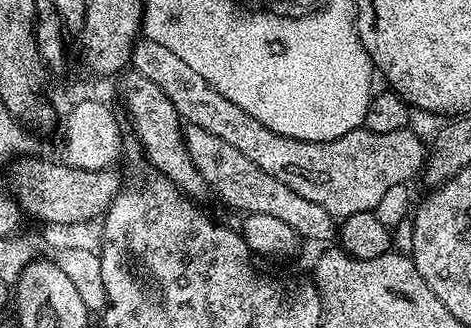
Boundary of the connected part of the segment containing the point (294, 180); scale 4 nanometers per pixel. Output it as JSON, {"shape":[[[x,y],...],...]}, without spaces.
{"shape":[[[147,37],[137,39],[132,50],[131,66],[142,73],[142,77],[150,77],[150,81],[154,81],[154,85],[158,85],[170,101],[174,101],[174,109],[178,109],[185,124],[206,129],[206,133],[214,133],[214,137],[222,137],[226,145],[234,145],[234,149],[254,161],[258,169],[278,177],[282,185],[301,197],[322,205],[322,209],[337,220],[354,213],[375,211],[387,191],[408,185],[404,183],[410,182],[415,175],[417,178],[424,170],[426,143],[412,129],[394,133],[361,129],[334,141],[302,141],[274,133],[274,129],[262,125],[258,117],[250,117],[246,109],[238,109],[234,101],[226,101],[218,89],[210,86],[206,77],[194,73],[194,69],[190,69],[178,53],[170,53],[170,49],[166,49],[166,45],[158,45],[158,41],[150,41]]]}

